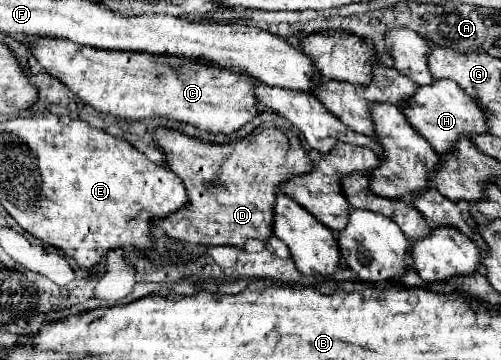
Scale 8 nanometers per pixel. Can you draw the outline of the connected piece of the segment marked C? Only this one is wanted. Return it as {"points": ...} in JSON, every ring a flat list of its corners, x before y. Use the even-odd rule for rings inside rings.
{"points":[[39,41,33,47,33,55,43,65,43,69,65,83,75,95,101,113,109,113,119,119,153,119,165,117,177,123,189,123,195,129,213,133,213,135,233,135,243,125,251,123,261,109,255,97,255,87,259,81,241,73,233,73,223,67,213,67,203,61,187,61,173,55,151,55,151,53,131,53,131,51,109,51,109,49,91,49,85,45,71,45,71,41]]}

